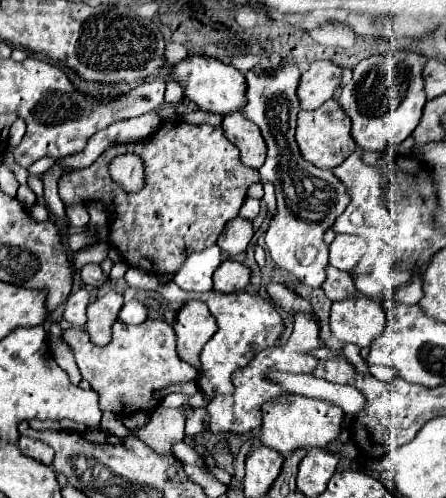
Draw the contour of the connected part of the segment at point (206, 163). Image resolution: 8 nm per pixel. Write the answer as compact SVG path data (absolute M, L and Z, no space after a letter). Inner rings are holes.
M161 121L159 129L149 135L145 141L135 143L117 143L103 151L101 159L95 161L91 167L65 173L59 179L59 197L65 205L85 205L93 201L101 201L109 213L109 223L117 219L117 225L109 225L109 245L117 249L121 259L129 267L145 269L147 273L161 277L161 275L175 275L183 261L205 247L217 243L227 221L239 215L239 209L245 201L249 185L259 181L259 171L245 167L239 159L237 147L225 139L221 127L213 125L193 125L183 121ZM121 153L137 153L145 161L145 179L147 185L137 193L125 193L109 175L107 165L115 155Z

